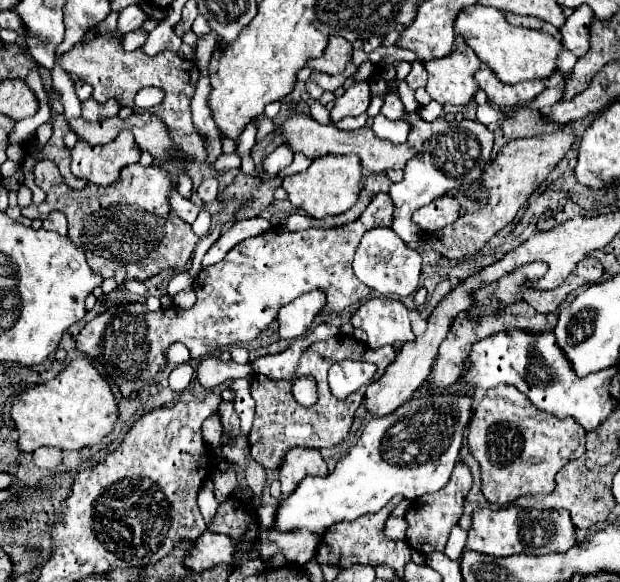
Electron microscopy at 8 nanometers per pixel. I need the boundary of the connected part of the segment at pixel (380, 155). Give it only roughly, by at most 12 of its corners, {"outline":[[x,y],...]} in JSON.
{"outline":[[303,112],[283,122],[281,138],[307,158],[355,154],[381,174],[413,158],[369,126],[339,130]]}

